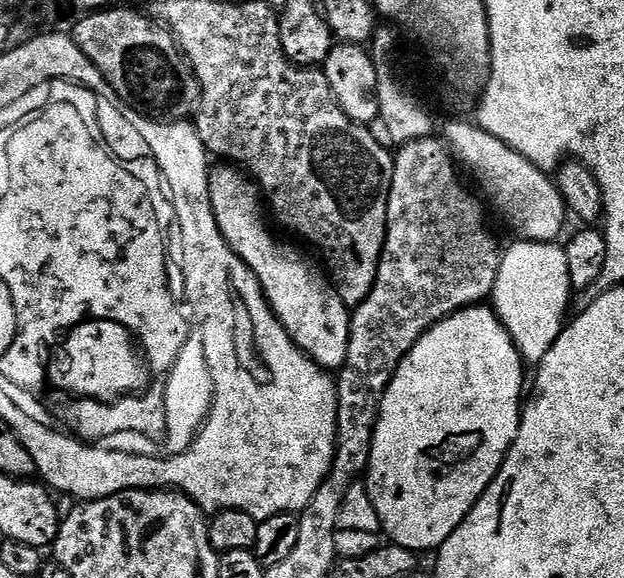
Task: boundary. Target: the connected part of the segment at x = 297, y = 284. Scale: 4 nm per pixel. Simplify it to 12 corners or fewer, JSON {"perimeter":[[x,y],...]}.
{"perimeter":[[214,165],[223,240],[322,370],[347,360],[351,310],[328,273],[269,231],[257,183]]}

